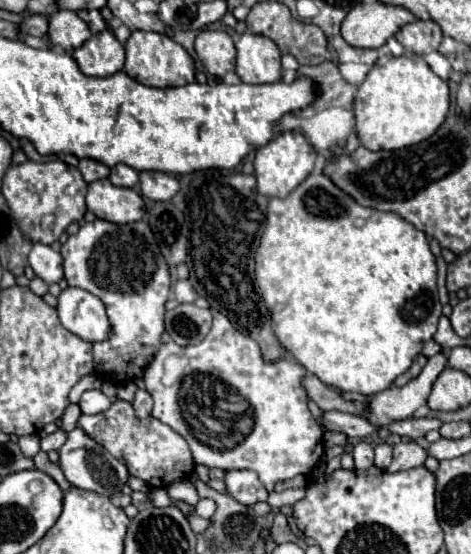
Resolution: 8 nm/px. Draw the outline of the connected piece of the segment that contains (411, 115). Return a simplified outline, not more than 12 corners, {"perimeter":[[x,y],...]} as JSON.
{"perimeter":[[423,57],[369,69],[353,111],[373,151],[425,141],[449,87]]}

